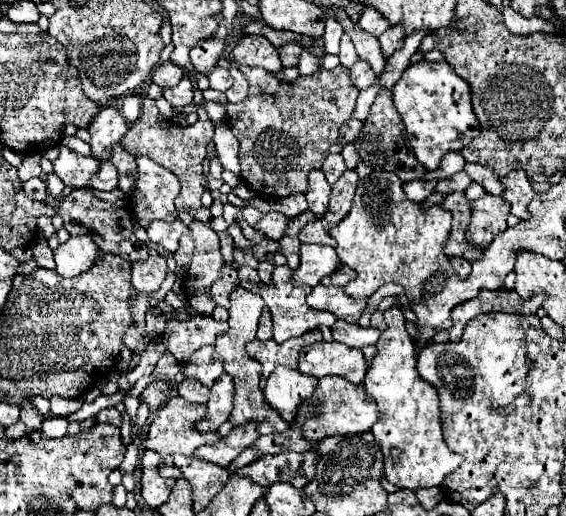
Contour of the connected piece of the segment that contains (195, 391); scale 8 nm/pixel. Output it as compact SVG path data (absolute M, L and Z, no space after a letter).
M183 379L177 385L177 393L179 393L179 397L183 397L189 403L201 403L201 405L205 405L207 399L209 399L209 387L203 387L195 379Z

